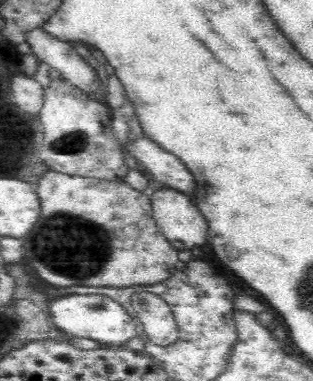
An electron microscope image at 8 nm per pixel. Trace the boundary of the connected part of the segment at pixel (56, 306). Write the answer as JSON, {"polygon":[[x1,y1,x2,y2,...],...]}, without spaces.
{"polygon":[[66,295,52,300,50,317,57,330,63,334,72,334,77,338,91,339,102,344,102,348,114,348,126,345,126,342,137,337,137,328,132,317,124,307,105,295]]}

